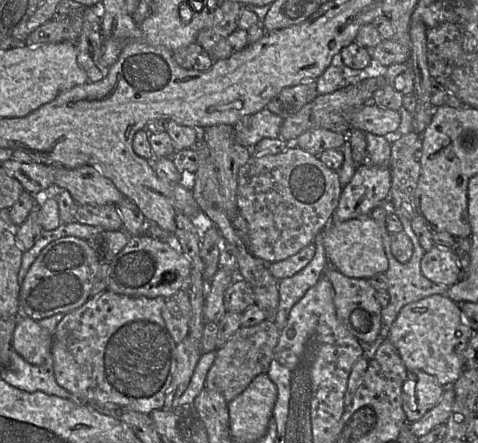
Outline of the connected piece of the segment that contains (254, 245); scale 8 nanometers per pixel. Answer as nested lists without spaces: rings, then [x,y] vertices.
[[[291,147],[284,152],[277,154],[250,156],[248,161],[240,168],[238,172],[238,182],[237,182],[238,210],[242,213],[248,224],[248,233],[249,233],[248,250],[256,258],[263,260],[267,264],[285,260],[291,257],[292,255],[296,254],[307,245],[313,243],[315,237],[321,231],[323,231],[328,221],[332,219],[333,214],[338,207],[341,192],[342,192],[342,187],[339,182],[338,171],[331,170],[319,160],[318,156],[314,156],[299,147]]]

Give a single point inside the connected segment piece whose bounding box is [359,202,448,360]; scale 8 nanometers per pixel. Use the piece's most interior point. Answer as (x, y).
(406, 284)

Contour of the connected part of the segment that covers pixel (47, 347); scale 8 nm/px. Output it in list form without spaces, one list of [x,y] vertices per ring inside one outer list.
[[[20,316],[12,338],[12,348],[26,362],[41,365],[51,355],[53,335],[31,317]]]

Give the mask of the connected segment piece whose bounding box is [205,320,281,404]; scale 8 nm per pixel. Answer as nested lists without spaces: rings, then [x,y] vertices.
[[[273,320],[239,328],[225,345],[217,348],[215,360],[206,376],[205,387],[220,392],[229,404],[256,376],[268,372],[280,334]]]

